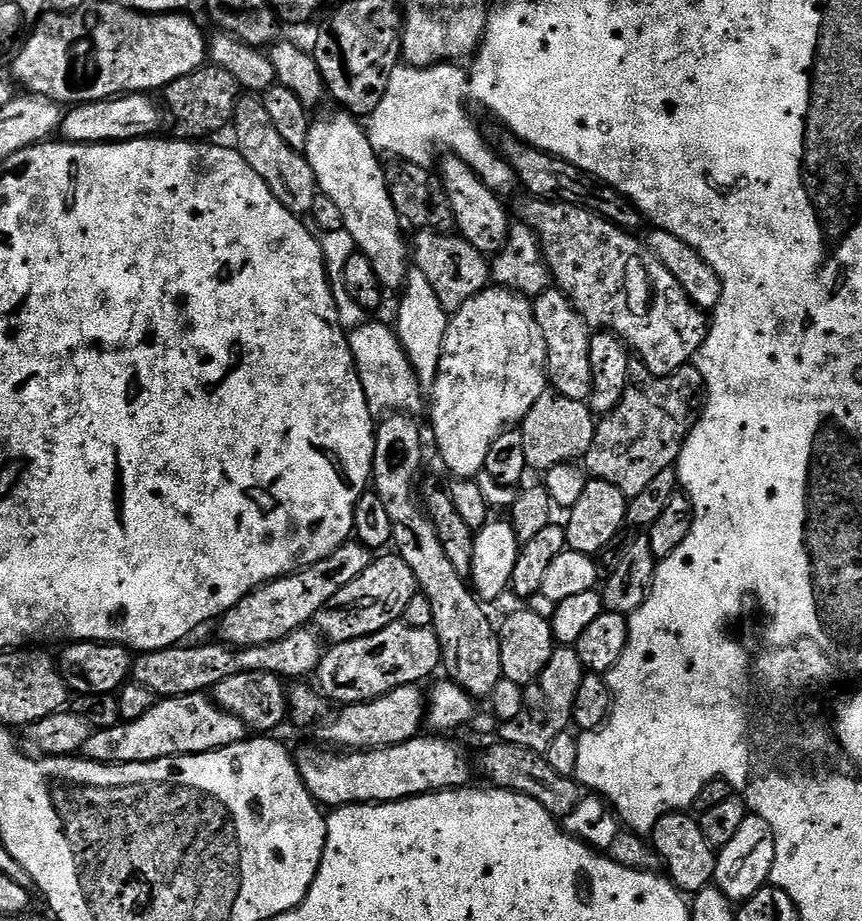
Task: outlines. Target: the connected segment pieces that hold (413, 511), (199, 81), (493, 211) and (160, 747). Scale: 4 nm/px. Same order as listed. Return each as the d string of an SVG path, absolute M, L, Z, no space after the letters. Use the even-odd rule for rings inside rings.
M392 414L379 421L376 429L371 483L378 498L382 498L383 504L386 505L395 555L402 557L406 566L414 570L417 589L426 598L430 598L430 606L434 609L432 628L436 637L440 639L440 658L443 671L448 671L445 672L447 679L459 685L462 690L466 690L473 698L481 698L480 696L488 698L491 697L494 686L498 686L498 682L502 679L500 637L494 624L492 628L491 622L488 621L488 616L484 613L485 605L478 599L469 581L462 574L458 574L458 570L454 570L454 562L446 558L446 546L442 546L442 538L438 534L436 524L428 515L418 495L418 485L421 483L420 467L424 464L424 444L420 441L420 428L412 420L415 419L408 414Z
M205 66L178 78L162 89L163 107L167 115L176 123L176 128L184 138L212 138L215 132L226 129L233 123L235 108L242 97L238 78L227 70L215 66Z
M448 154L440 164L438 179L444 183L446 194L450 198L450 206L456 215L456 228L470 246L474 246L485 256L491 258L506 246L510 219L497 193L462 158Z
M197 694L194 696L179 696L178 698L170 698L169 700L160 698L157 699L154 710L149 710L148 713L142 714L142 718L137 720L129 720L127 722L121 722L114 725L112 728L102 728L93 731L91 738L86 742L86 746L83 750L83 755L90 760L97 760L99 764L144 764L148 760L157 760L158 758L170 758L171 756L197 756L203 752L216 752L219 748L225 748L226 746L234 746L235 744L241 744L243 740L249 739L250 730L242 721L238 718L234 718L229 712L224 712L216 705L216 701L212 699L208 694Z

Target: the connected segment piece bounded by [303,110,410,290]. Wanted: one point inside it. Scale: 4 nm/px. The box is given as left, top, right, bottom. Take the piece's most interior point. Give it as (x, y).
(347, 168)

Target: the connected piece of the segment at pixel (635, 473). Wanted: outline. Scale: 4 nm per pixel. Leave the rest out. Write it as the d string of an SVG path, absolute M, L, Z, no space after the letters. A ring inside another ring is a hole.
M637 363L622 402L597 423L594 442L590 442L590 450L582 458L587 475L618 486L626 497L642 494L662 470L680 459L682 446L700 419L705 396L704 379L695 363L685 364L668 376L655 376L646 365Z

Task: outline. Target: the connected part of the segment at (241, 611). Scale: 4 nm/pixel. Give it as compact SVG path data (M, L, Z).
M349 542L309 568L263 584L219 617L219 639L232 648L253 648L297 632L299 628L315 621L316 615L328 607L330 598L334 598L342 586L350 586L350 582L354 582L362 570L371 566L373 559L373 549L359 542Z

